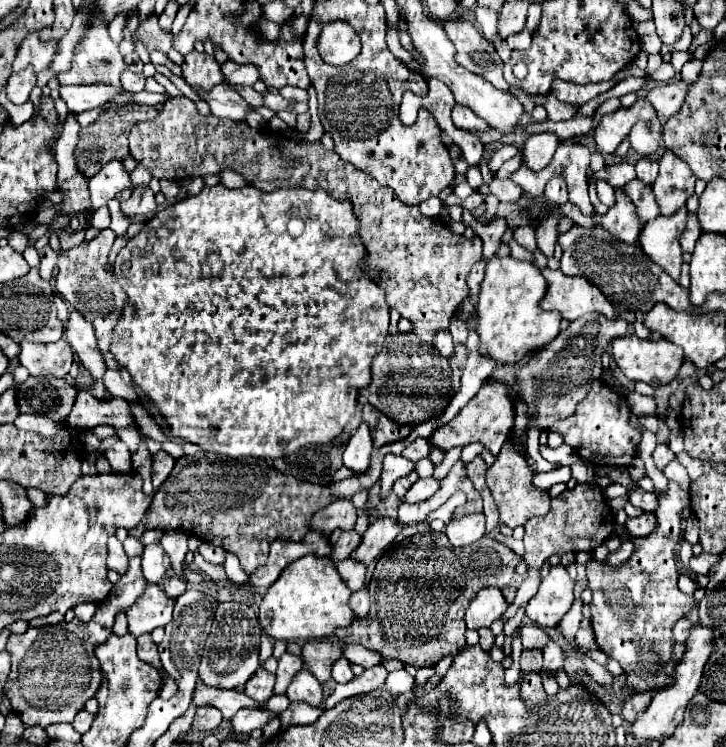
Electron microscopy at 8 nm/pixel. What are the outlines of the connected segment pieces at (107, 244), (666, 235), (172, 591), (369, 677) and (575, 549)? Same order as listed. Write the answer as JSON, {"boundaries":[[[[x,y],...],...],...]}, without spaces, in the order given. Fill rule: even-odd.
{"boundaries":[[[[105,229],[95,239],[91,239],[89,243],[79,245],[71,251],[63,251],[57,257],[59,275],[55,277],[55,291],[59,293],[59,297],[63,301],[67,301],[73,309],[77,309],[87,321],[91,321],[91,325],[95,329],[95,335],[97,335],[99,349],[103,351],[103,357],[107,361],[107,367],[115,369],[115,371],[121,371],[123,365],[119,365],[115,361],[115,357],[109,353],[113,329],[119,323],[121,311],[127,303],[127,293],[121,289],[121,285],[113,277],[113,269],[109,267],[109,251],[115,243],[115,237],[117,235],[111,229]]],[[[683,207],[679,213],[675,213],[675,217],[657,217],[655,221],[649,221],[639,235],[639,245],[643,253],[675,281],[679,281],[681,275],[683,259],[679,237],[685,229],[685,223],[687,209]]],[[[171,577],[171,579],[165,579],[163,581],[163,589],[165,589],[165,593],[175,601],[175,597],[179,597],[185,589],[185,583],[179,579],[179,577]]],[[[379,663],[367,671],[363,671],[361,677],[355,677],[353,681],[349,683],[343,683],[343,685],[337,685],[333,695],[327,697],[325,701],[325,709],[331,709],[335,703],[339,703],[341,699],[347,699],[347,697],[353,697],[353,695],[361,695],[361,693],[371,693],[375,689],[381,689],[383,683],[387,679],[387,669]]],[[[581,483],[575,489],[567,489],[563,495],[551,501],[551,513],[545,517],[535,517],[525,525],[525,555],[523,561],[529,565],[529,571],[535,573],[551,555],[561,553],[579,553],[579,551],[593,551],[595,547],[603,545],[607,537],[615,531],[615,519],[611,509],[605,501],[605,495],[595,489],[583,487]]]]}

